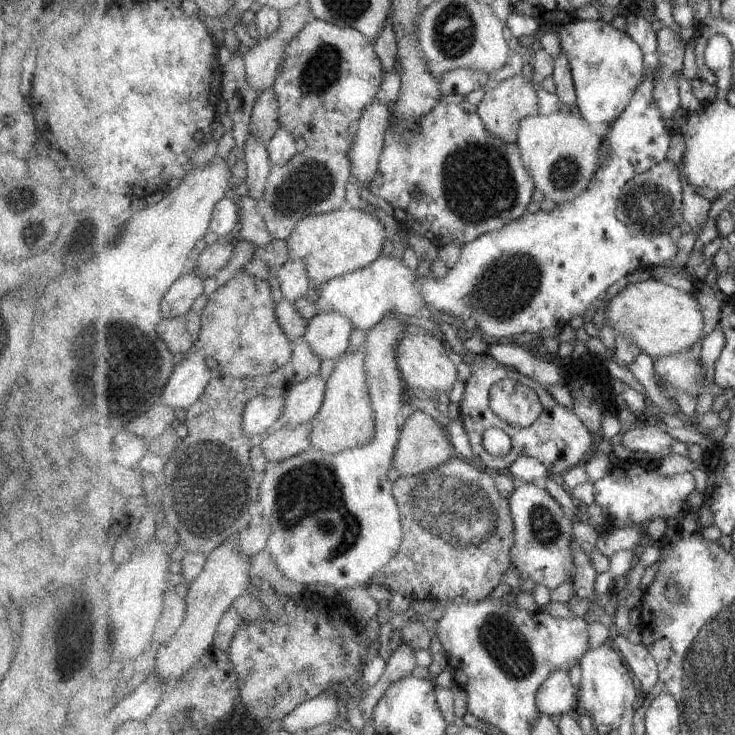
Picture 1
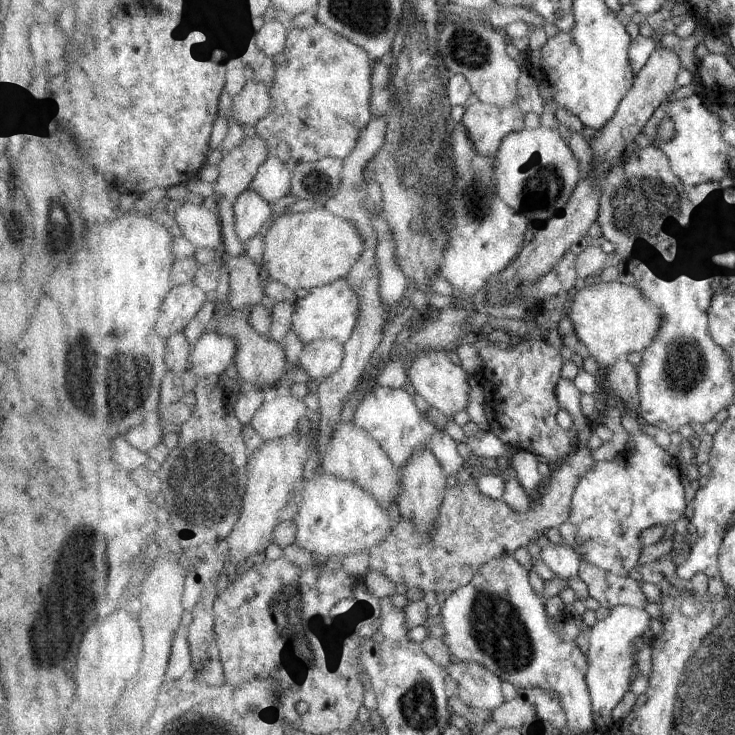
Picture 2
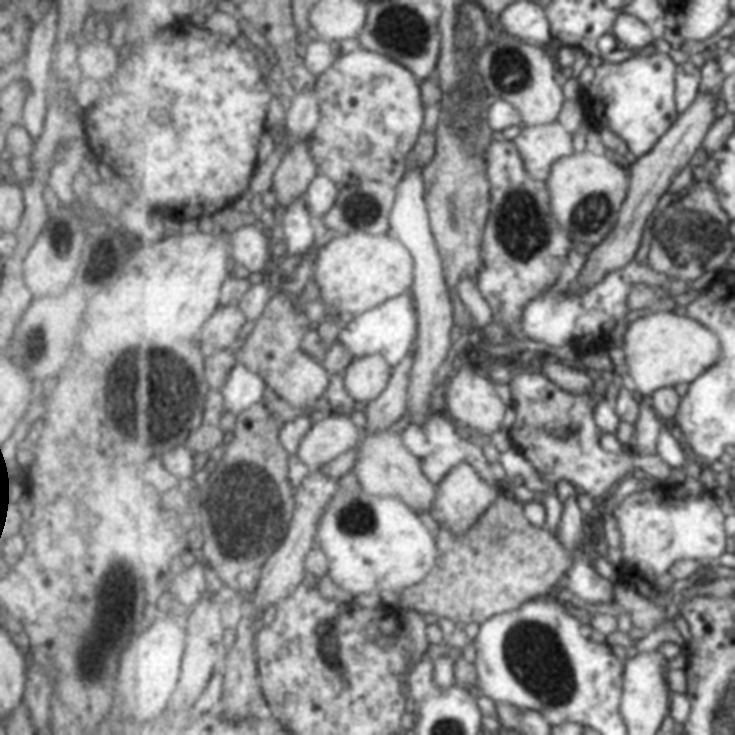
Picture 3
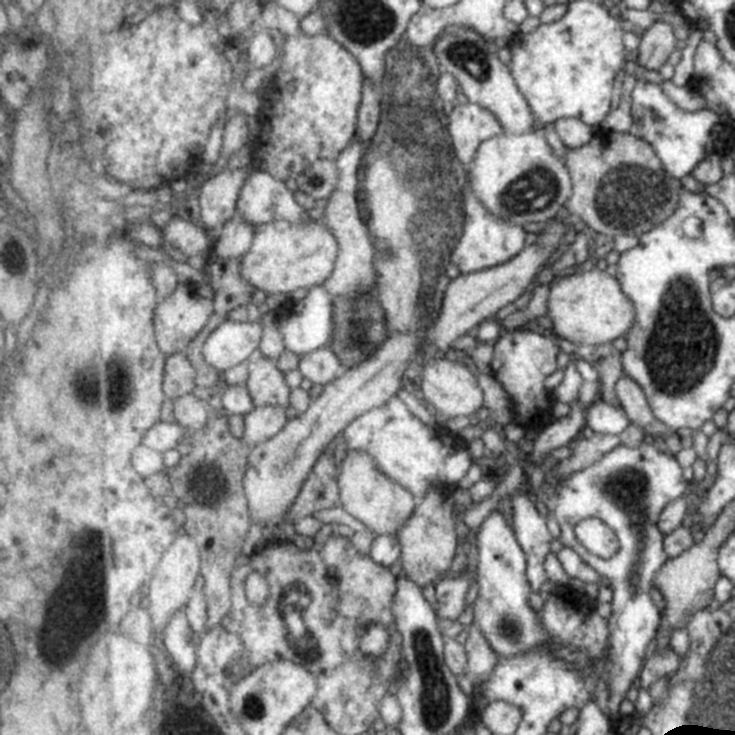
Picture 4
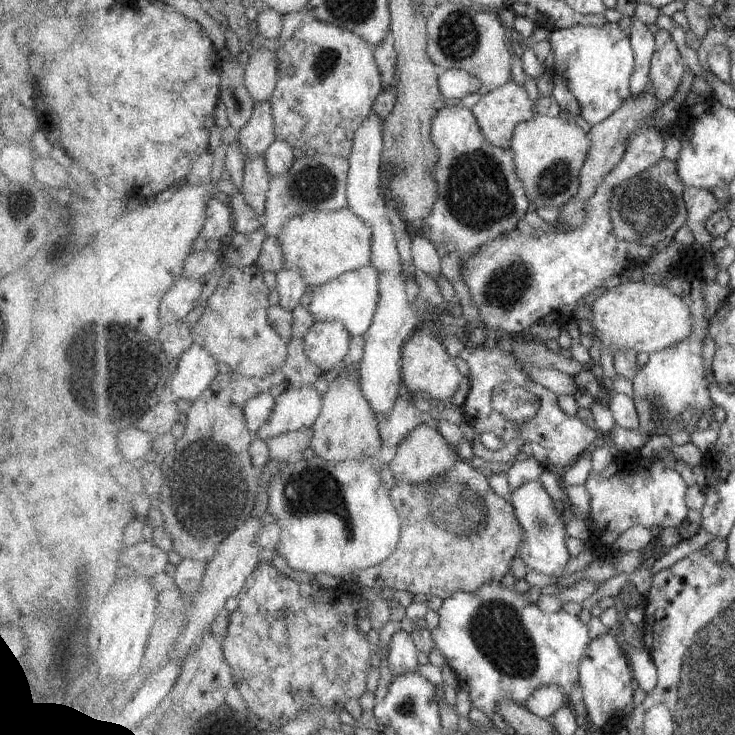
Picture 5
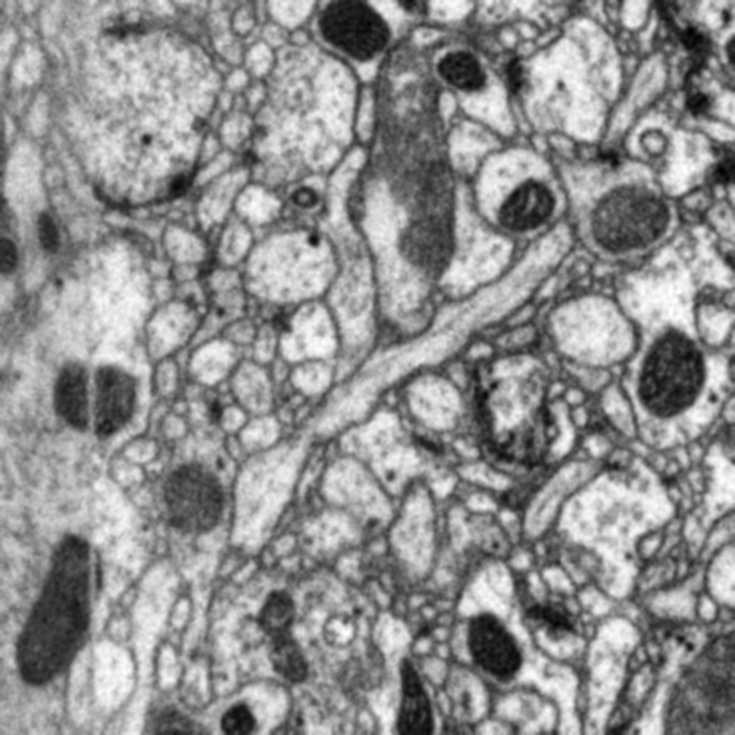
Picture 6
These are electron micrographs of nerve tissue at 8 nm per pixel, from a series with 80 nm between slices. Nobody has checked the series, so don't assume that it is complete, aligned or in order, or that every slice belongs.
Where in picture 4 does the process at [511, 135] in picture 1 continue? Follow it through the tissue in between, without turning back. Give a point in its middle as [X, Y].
[471, 125]

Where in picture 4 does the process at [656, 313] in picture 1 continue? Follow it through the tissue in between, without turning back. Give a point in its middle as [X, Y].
[588, 308]

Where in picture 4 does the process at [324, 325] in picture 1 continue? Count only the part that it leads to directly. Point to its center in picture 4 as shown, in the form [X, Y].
[322, 366]

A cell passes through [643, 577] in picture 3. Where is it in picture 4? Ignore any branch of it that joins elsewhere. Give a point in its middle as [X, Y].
[629, 488]

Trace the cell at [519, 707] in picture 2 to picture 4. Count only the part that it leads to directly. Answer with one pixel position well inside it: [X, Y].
[501, 719]

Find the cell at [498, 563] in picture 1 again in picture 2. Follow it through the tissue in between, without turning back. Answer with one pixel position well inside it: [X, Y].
[473, 530]

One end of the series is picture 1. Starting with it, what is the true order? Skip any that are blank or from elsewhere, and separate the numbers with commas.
1, 5, 3, 2, 6, 4

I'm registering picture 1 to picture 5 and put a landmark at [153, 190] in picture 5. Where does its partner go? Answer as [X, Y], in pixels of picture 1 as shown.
[153, 190]

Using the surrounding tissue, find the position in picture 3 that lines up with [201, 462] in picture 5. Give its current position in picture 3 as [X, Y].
[241, 486]

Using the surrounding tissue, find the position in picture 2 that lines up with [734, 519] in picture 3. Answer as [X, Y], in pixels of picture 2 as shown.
[694, 487]

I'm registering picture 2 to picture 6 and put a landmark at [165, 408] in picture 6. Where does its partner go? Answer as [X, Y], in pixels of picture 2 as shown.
[174, 392]

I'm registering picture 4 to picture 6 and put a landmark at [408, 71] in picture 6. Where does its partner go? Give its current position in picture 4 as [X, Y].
[412, 53]

